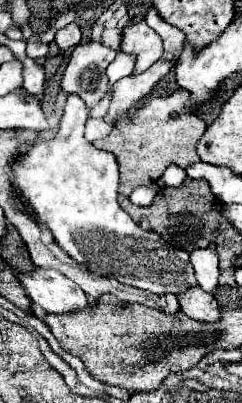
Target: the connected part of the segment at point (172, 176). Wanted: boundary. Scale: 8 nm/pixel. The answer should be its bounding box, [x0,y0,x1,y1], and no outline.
[157,166,185,188]

